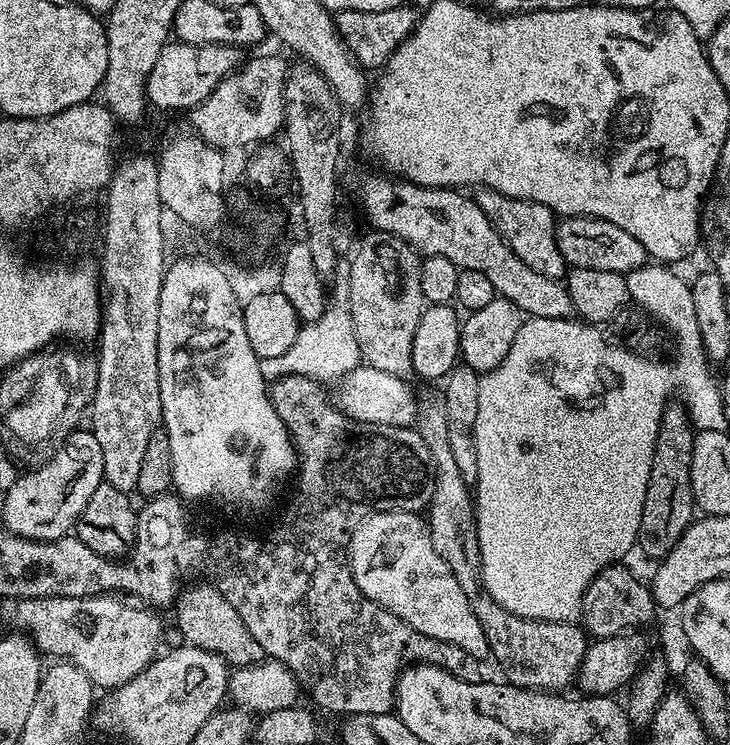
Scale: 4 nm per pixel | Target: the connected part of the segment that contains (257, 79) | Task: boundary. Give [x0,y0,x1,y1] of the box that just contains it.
[190,56,290,150]

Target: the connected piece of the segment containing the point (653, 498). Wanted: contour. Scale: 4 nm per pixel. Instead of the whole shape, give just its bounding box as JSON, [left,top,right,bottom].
[638,402,697,562]

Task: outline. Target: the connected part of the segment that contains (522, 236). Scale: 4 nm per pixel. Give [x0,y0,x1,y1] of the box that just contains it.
[474,190,566,280]

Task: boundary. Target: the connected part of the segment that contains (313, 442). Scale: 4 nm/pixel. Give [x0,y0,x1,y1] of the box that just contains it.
[206,375,482,718]

